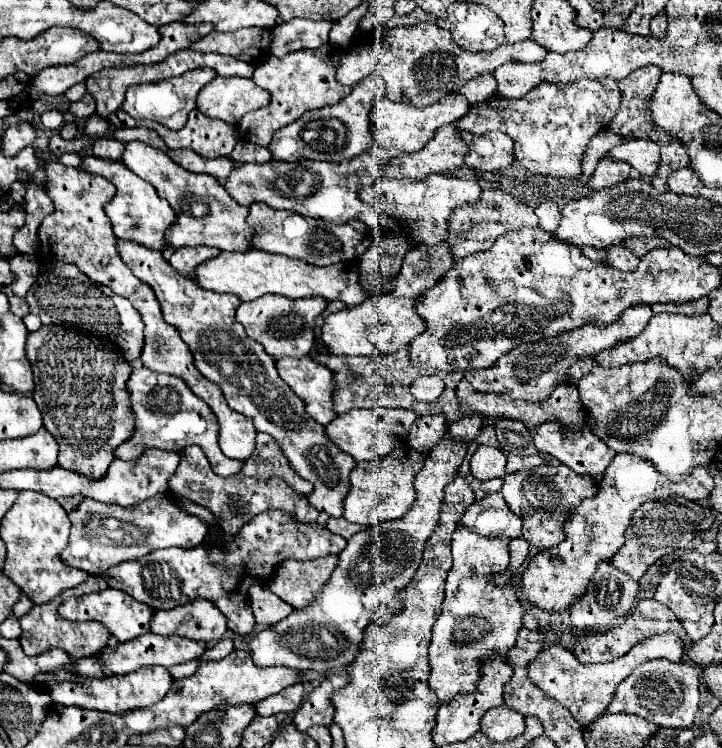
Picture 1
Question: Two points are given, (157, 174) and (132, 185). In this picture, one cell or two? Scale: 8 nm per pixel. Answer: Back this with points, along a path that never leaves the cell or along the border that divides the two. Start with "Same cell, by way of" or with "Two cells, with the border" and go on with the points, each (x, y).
Two cells, with the border (122, 162), (135, 175), (141, 177), (143, 181), (148, 181), (155, 187), (157, 193), (163, 199), (166, 199), (175, 210), (176, 223), (169, 229)

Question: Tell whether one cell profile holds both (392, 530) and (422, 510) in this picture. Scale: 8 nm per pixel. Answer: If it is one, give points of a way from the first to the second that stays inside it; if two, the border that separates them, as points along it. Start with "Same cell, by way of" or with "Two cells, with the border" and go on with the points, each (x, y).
Same cell, by way of (407, 524)

